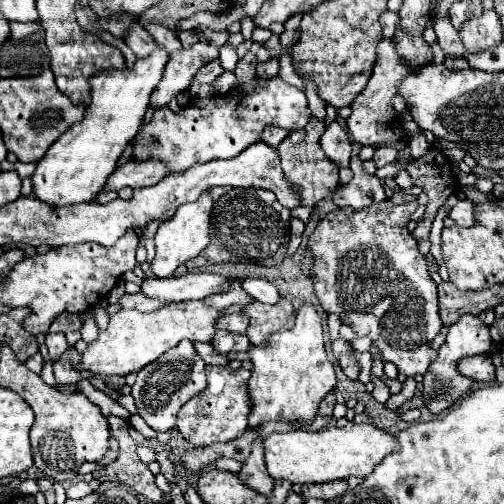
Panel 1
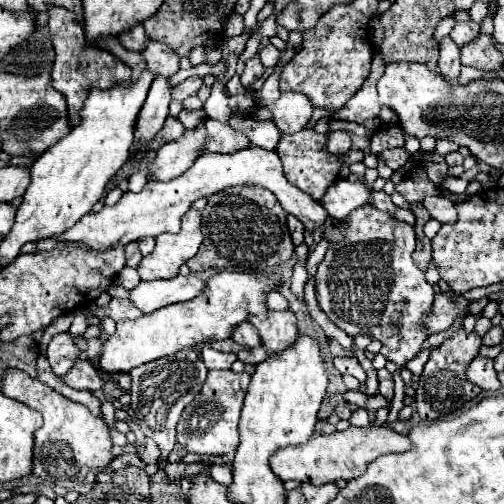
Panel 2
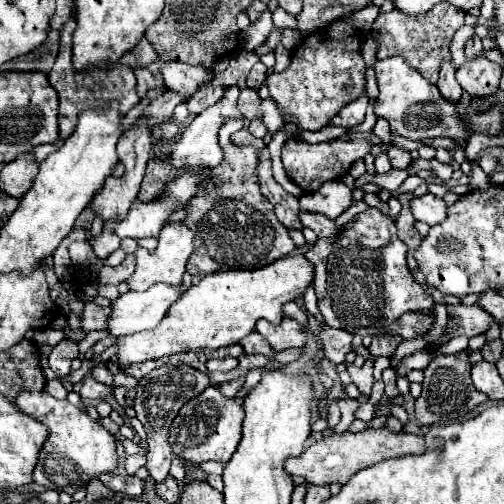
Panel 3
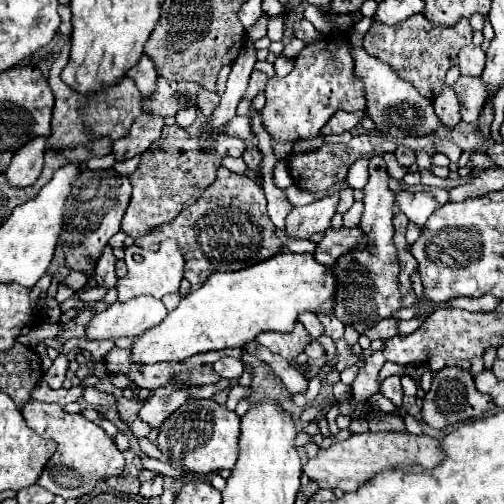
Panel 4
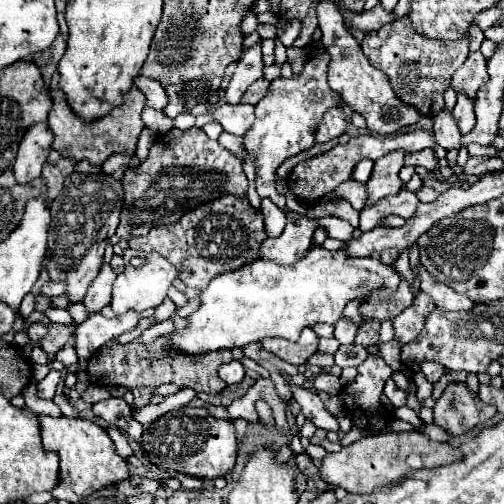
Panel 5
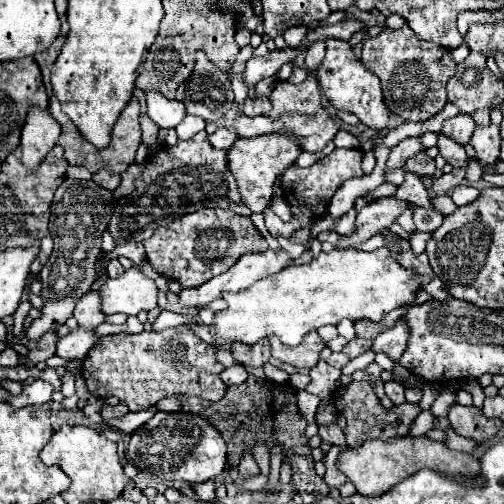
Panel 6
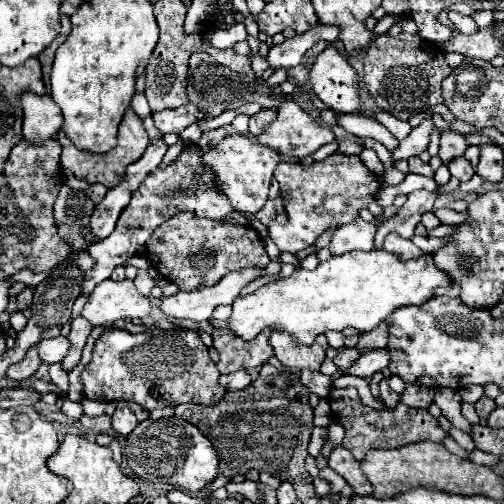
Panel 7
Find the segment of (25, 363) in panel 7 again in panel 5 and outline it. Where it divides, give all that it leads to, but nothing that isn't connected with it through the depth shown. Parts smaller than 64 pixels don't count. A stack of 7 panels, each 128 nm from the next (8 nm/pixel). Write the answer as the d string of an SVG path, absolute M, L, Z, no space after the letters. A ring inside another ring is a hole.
M50 324L46 336L40 340L40 348L46 354L56 354L58 350L62 350L62 346L72 338L76 330L76 324L72 326L62 326L62 324Z

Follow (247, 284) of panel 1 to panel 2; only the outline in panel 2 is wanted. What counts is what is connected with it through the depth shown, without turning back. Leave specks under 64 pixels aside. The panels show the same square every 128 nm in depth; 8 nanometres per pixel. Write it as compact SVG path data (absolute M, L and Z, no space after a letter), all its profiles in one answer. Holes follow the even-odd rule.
M270 292L268 294L268 308L270 310L288 310L288 300L280 292Z

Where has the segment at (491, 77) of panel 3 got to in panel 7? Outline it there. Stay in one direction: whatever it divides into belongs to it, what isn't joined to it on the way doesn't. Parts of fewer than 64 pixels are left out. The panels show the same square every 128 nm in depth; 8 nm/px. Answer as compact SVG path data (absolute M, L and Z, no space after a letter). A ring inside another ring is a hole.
M446 130L442 136L440 136L440 158L442 158L442 164L450 164L452 158L456 156L462 156L466 152L468 144L464 140L462 134L454 132L454 130Z

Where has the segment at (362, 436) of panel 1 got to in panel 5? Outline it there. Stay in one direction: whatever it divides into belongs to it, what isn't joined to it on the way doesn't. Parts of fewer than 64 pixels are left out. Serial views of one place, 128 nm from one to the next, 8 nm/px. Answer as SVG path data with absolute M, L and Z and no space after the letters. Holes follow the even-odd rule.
M386 432L376 436L364 436L358 442L342 448L336 454L326 454L322 460L320 476L328 484L336 484L350 494L370 494L374 488L398 482L420 468L436 468L462 460L462 452L450 444L434 442L420 432Z

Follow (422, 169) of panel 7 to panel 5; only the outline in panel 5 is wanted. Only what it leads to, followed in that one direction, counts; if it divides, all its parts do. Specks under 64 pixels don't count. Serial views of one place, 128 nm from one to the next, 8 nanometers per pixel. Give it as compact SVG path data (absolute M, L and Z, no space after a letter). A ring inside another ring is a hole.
M422 150L422 152L416 152L416 154L408 154L406 158L408 158L410 166L424 166L426 170L436 168L436 158L434 158L432 150Z

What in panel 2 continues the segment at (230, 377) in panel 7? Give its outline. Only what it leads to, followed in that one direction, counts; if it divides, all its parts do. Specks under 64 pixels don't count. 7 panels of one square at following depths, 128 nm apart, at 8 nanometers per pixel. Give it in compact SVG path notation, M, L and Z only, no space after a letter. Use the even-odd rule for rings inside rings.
M206 346L202 350L202 360L206 364L208 370L224 370L230 368L232 362L236 360L236 354L224 354L224 352L216 352L210 346Z

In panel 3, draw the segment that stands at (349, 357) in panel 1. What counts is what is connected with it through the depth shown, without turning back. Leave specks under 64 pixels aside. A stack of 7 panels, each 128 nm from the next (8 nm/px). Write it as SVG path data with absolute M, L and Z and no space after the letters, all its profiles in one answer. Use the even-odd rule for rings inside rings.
M368 358L362 368L356 368L356 366L348 364L348 374L350 374L352 382L356 384L356 388L360 390L360 394L366 394L366 396L370 394L370 388L372 388L372 384L374 384L372 368L374 368L374 360L372 360L372 358Z

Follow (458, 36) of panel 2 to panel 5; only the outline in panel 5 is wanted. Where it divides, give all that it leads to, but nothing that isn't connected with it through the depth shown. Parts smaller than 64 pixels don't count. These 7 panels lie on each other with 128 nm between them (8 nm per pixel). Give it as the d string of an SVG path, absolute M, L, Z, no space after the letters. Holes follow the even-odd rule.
M470 52L466 62L454 72L450 86L456 94L464 92L470 100L476 100L476 92L480 90L480 84L484 84L484 80L488 80L486 58L482 56L482 52Z

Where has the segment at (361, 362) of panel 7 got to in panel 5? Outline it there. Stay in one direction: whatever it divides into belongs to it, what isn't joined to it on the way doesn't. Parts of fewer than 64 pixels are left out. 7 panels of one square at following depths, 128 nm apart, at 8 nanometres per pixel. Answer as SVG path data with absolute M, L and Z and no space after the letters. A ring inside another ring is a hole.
M420 292L416 298L414 298L414 304L410 308L406 308L404 312L400 312L392 324L394 324L394 338L398 340L400 346L412 342L420 330L424 328L424 318L434 310L434 304L432 300Z

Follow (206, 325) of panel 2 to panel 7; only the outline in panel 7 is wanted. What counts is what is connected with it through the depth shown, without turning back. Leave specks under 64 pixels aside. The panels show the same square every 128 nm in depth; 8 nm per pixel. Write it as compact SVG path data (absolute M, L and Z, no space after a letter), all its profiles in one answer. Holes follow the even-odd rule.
M370 250L370 252L348 252L340 256L332 256L326 262L320 262L314 270L296 270L290 278L270 282L260 286L254 294L238 296L234 300L234 312L230 316L230 330L240 336L242 340L252 340L268 326L278 326L292 334L300 344L312 344L312 340L328 330L344 330L356 328L360 334L374 330L388 314L392 314L400 306L410 304L424 304L434 296L436 288L454 286L446 272L440 272L434 264L432 254L422 254L414 260L400 260L398 254L386 250Z

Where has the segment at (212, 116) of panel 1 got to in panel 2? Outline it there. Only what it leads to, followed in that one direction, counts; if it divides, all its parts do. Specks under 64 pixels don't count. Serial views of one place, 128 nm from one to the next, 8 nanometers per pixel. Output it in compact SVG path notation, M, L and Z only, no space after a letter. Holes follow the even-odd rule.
M281 92L280 98L270 106L274 114L274 124L282 134L300 132L313 113L313 106L303 94L296 92ZM168 118L166 124L164 124L164 128L160 130L160 136L164 138L164 142L178 140L182 134L184 134L184 126L182 126L180 120L176 120L176 118ZM206 120L206 144L204 152L220 152L220 154L232 154L242 148L248 148L250 142L246 136L234 132L226 122Z

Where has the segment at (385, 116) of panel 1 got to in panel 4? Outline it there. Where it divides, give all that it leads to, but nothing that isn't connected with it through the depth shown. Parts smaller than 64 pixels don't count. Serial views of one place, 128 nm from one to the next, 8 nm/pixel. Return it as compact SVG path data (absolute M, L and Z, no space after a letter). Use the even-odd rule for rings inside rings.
M336 112L326 124L324 124L324 128L320 130L320 134L322 136L328 136L328 134L342 134L342 132L348 132L348 130L352 130L358 122L360 122L360 118L364 116L364 112Z

